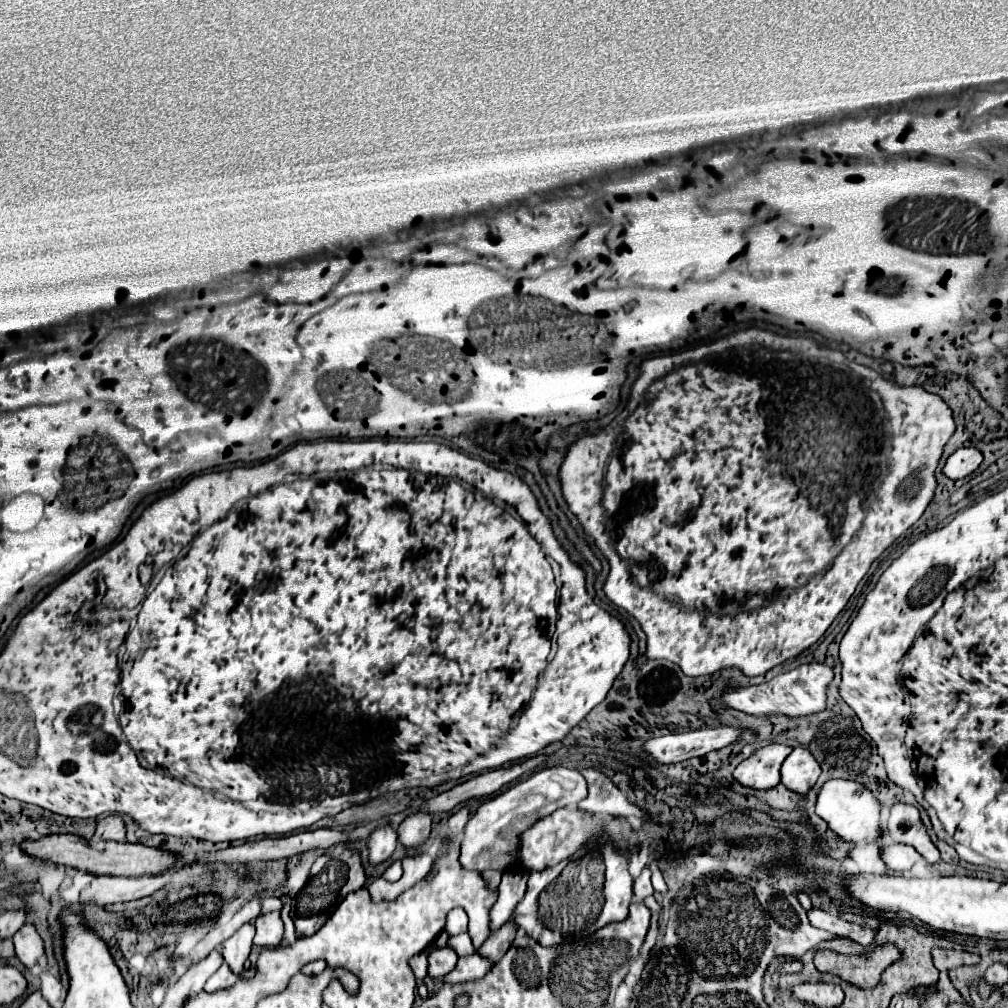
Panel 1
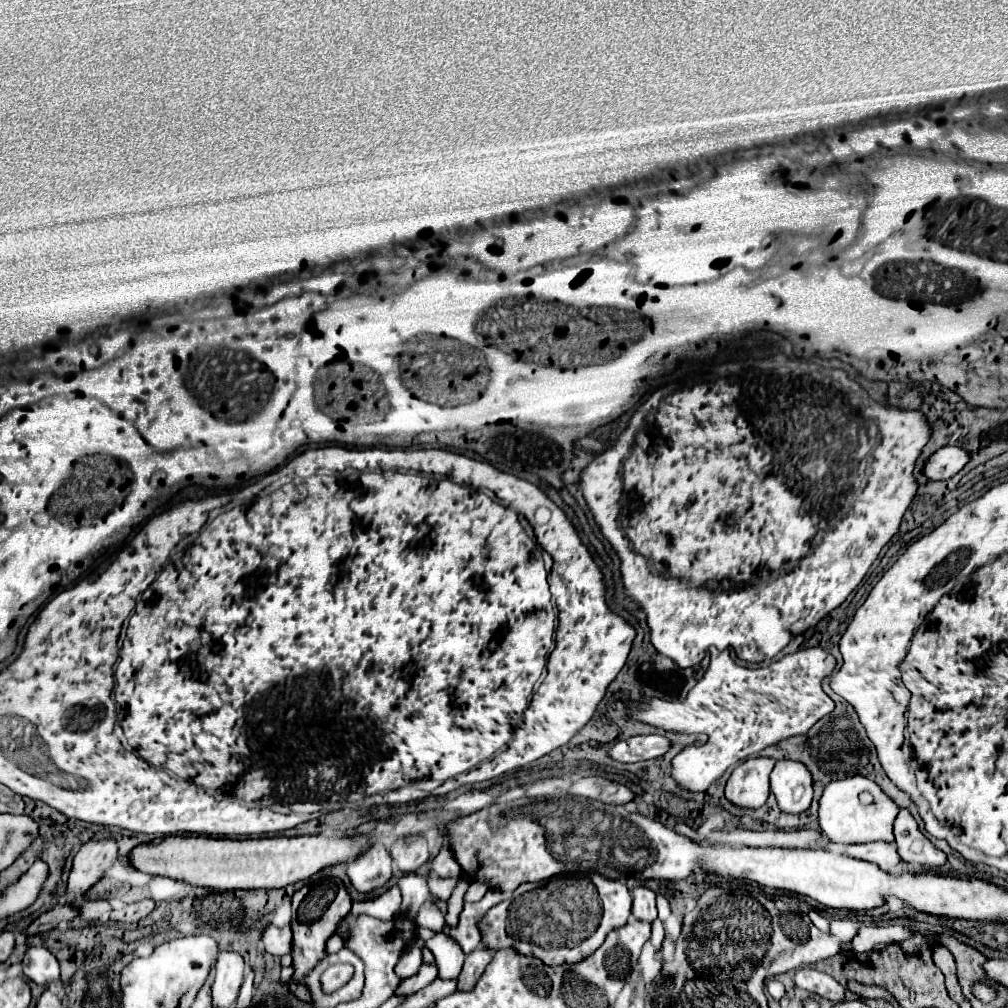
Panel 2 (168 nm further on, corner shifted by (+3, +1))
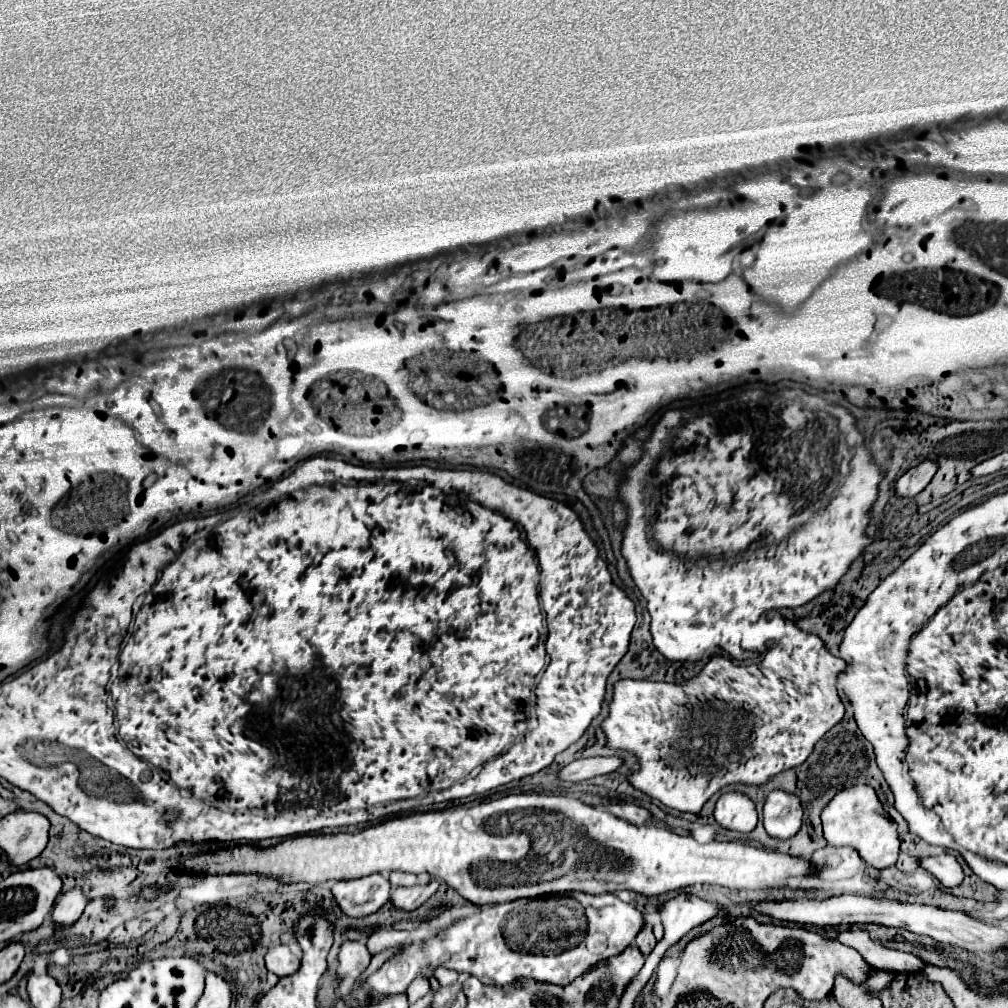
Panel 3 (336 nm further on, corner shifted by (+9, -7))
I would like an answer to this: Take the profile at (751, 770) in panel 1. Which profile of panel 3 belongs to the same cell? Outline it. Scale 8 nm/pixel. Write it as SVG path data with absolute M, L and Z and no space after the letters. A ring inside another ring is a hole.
M733 790L719 796L715 804L715 820L729 830L751 832L757 824L757 810L747 794Z

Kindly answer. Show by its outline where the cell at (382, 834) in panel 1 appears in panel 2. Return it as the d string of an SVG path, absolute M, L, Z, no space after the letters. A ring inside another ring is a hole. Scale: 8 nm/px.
M379 842L375 844L375 848L371 848L371 852L367 852L367 856L363 856L363 860L357 860L355 864L347 864L345 872L349 876L351 886L359 894L369 894L373 890L383 888L393 876L391 856L387 848Z

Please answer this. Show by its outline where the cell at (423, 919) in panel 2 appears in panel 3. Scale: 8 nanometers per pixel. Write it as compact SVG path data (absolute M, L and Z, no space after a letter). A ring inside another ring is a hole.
M417 976L417 980L413 980L413 984L407 988L409 1002L413 1004L417 998L421 998L423 994L427 994L427 990L429 990L429 980L425 976Z

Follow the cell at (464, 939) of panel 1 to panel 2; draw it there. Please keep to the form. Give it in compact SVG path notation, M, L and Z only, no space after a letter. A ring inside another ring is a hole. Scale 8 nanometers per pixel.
M443 932L429 938L429 940L421 940L416 937L411 940L411 946L417 948L429 948L435 956L435 962L439 966L439 978L457 978L465 960L465 954L461 952L461 948L457 944L453 944L453 940L449 936L445 936Z

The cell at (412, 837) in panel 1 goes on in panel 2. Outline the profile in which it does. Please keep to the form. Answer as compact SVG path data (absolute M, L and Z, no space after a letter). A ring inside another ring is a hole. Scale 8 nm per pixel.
M419 834L415 836L415 840L403 840L403 838L395 840L395 844L391 846L391 858L403 874L421 870L429 860L425 836Z

